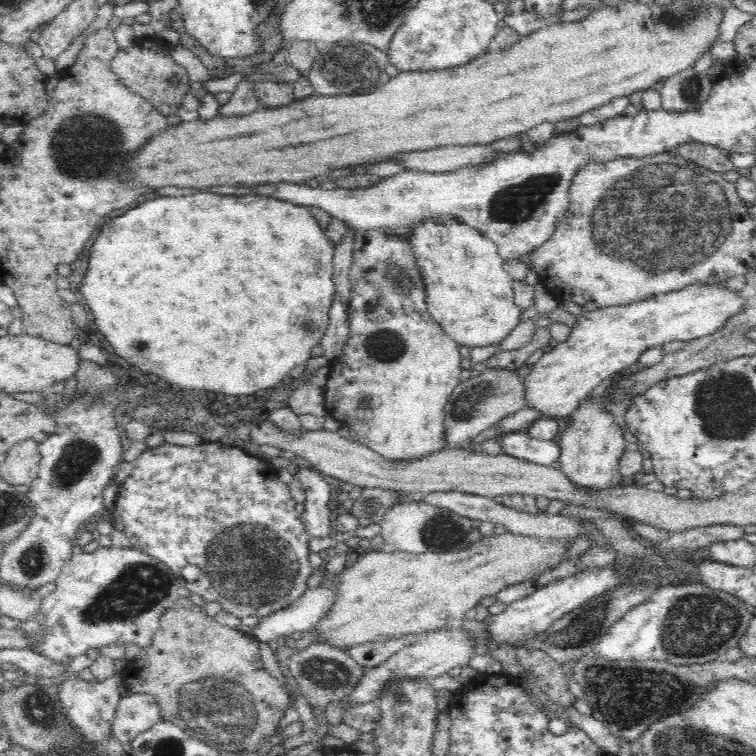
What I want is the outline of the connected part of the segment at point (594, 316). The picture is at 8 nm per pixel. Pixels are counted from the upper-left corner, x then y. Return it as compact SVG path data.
M694 283L678 292L660 294L652 300L634 302L630 306L610 306L595 311L583 310L578 315L578 320L572 327L568 340L552 349L545 350L542 357L529 369L528 376L521 378L525 408L538 412L541 418L548 417L562 421L576 410L577 404L602 380L616 376L621 370L632 367L646 349L664 346L668 342L687 343L724 330L732 322L732 318L744 314L748 306L748 296L741 291L730 290L721 283Z

